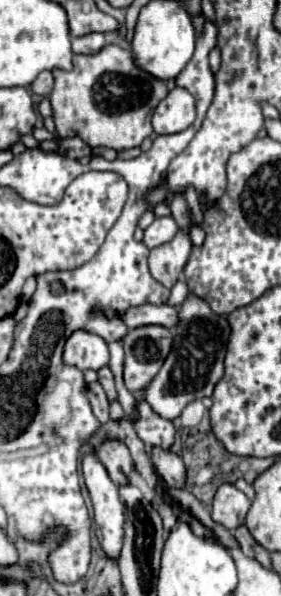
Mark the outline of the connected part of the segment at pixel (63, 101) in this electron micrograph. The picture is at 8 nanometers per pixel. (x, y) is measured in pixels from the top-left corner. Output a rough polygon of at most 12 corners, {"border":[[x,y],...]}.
{"border":[[106,45],[54,69],[58,133],[140,147],[166,81]]}

